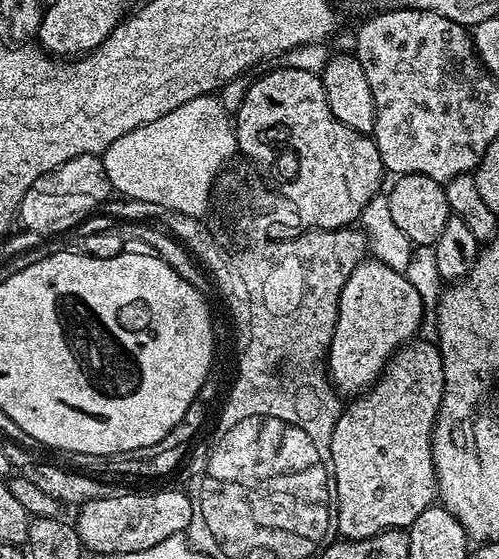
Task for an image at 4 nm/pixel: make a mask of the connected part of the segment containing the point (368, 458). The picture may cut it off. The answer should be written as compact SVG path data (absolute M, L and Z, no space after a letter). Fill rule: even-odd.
M416 338L409 344L403 345L390 360L387 367L378 380L366 389L362 394L356 395L351 405L344 407L339 413L333 438L331 439L331 478L333 481L333 491L335 493L335 526L338 535L344 541L364 540L370 536L376 536L382 532L387 532L391 528L408 529L411 523L421 514L421 510L432 507L437 500L437 489L435 486L435 467L433 466L433 454L431 453L431 435L435 429L435 419L441 406L441 398L445 390L445 370L443 369L443 359L439 353L438 343L427 338Z

